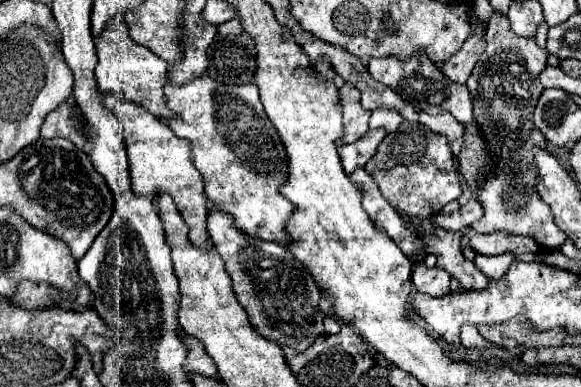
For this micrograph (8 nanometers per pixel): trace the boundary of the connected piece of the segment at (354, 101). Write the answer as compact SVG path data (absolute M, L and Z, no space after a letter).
M344 83L340 89L340 101L342 101L342 113L344 113L344 139L342 143L354 143L368 131L370 111L366 111L360 105L360 91L356 91L354 85Z

